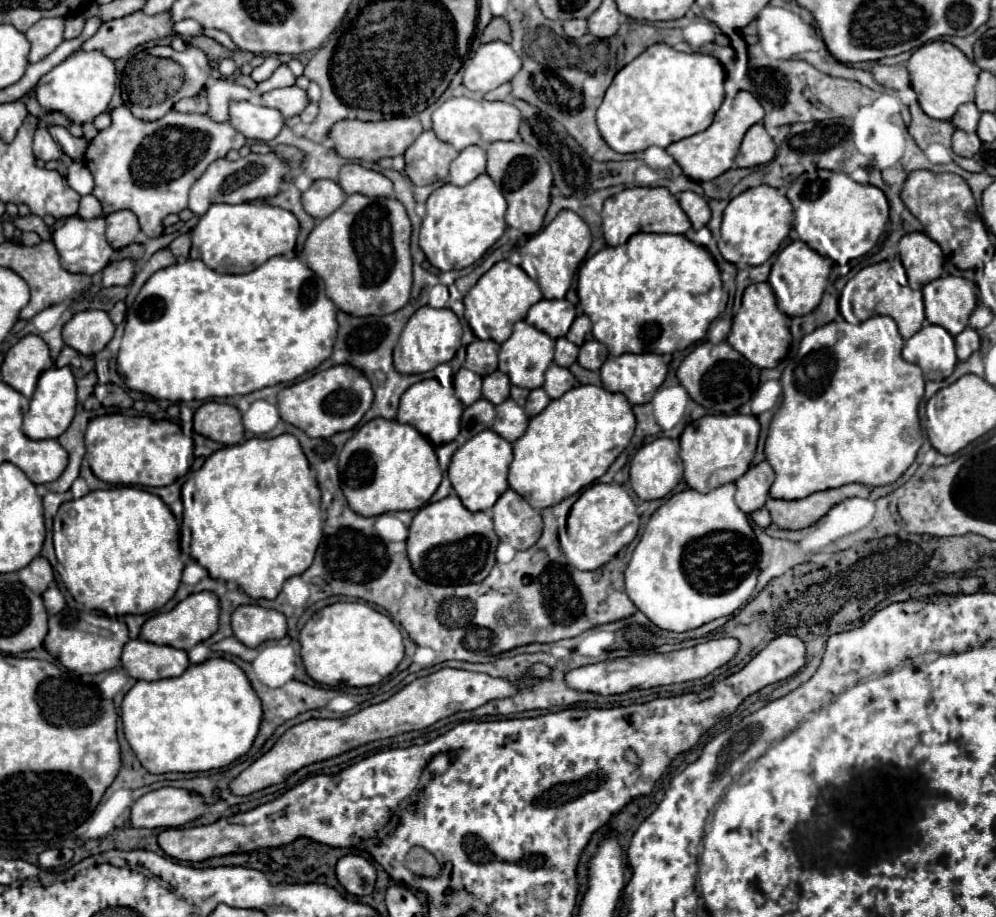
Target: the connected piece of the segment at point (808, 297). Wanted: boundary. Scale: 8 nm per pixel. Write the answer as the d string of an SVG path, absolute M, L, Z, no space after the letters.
M790 242L784 250L781 250L772 264L772 272L768 276L768 284L772 286L776 294L778 308L788 316L806 316L810 314L822 300L824 288L828 285L828 277L833 261L830 258L820 256L812 248L808 248L804 242Z

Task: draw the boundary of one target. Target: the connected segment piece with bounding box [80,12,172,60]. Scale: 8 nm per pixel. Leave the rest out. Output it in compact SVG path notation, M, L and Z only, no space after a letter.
M134 12L124 18L104 22L100 30L80 46L80 50L100 50L108 58L118 60L132 52L138 44L170 34L172 22L168 18L168 12L158 16L144 16L142 12Z

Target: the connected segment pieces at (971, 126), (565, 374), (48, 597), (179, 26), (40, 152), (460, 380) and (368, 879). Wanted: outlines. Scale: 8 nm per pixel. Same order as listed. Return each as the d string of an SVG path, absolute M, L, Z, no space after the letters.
M974 102L962 104L956 112L956 116L952 116L952 124L964 132L976 132L978 120L980 120L980 110L976 108Z
M550 364L548 370L546 370L546 380L544 380L544 390L548 392L550 398L560 398L564 396L570 388L574 388L578 382L576 378L572 376L572 372L568 368L562 368L562 366L556 366L556 364Z
M50 586L44 594L42 594L42 600L44 600L44 606L50 614L56 614L64 608L64 596L62 592L56 588L56 586Z
M180 20L174 24L174 32L182 38L190 38L202 34L202 26L196 20Z
M36 128L34 134L34 156L48 162L48 160L60 160L62 148L58 142L52 140L50 132L46 128Z
M460 368L454 376L454 390L456 390L456 398L468 406L474 404L482 394L482 378L478 374L474 374L468 368Z
M344 856L336 864L336 878L342 888L352 896L368 896L376 884L374 866L362 856Z

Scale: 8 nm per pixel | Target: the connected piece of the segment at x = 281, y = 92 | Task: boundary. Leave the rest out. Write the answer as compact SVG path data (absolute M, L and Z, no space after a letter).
M290 86L290 88L272 90L264 96L260 96L260 104L280 110L284 118L292 118L292 116L300 114L306 108L308 96L306 96L304 90L300 90L296 86Z

